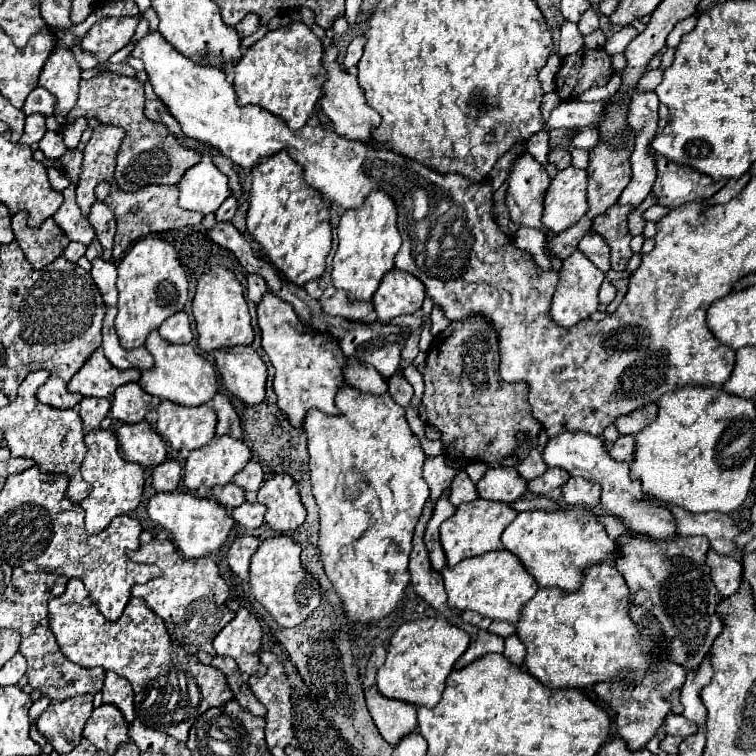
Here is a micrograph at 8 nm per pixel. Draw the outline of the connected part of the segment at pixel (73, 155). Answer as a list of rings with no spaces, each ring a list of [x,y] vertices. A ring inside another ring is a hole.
[[[67,150],[67,152],[65,152],[61,158],[59,158],[61,170],[65,172],[65,176],[67,176],[71,182],[77,182],[77,180],[79,180],[79,172],[81,172],[81,160],[83,160],[81,150]]]

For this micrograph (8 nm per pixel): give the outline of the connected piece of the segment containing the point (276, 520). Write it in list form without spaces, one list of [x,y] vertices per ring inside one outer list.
[[[289,474],[269,478],[261,488],[257,502],[267,506],[265,522],[277,532],[291,532],[305,520],[305,508],[295,480]]]

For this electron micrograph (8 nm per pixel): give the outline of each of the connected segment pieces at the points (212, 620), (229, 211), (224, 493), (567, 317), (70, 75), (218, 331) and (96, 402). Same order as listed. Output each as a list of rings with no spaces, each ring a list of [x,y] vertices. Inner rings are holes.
[[[151,540],[137,552],[131,552],[129,558],[139,564],[155,564],[161,568],[161,578],[149,580],[143,586],[133,586],[131,594],[143,598],[145,604],[165,620],[171,640],[189,654],[201,650],[215,654],[213,640],[217,632],[221,632],[221,628],[235,617],[235,613],[225,606],[230,589],[217,574],[217,564],[207,556],[201,560],[185,560],[171,540]]]
[[[229,196],[229,198],[217,208],[215,220],[217,220],[217,222],[231,222],[231,218],[235,216],[235,212],[237,212],[237,200],[235,200],[233,196]]]
[[[225,484],[225,486],[215,486],[213,496],[219,504],[223,504],[227,510],[233,510],[235,506],[241,506],[245,502],[245,490],[239,488],[237,484]]]
[[[579,250],[573,252],[565,262],[563,268],[559,270],[559,282],[553,294],[553,302],[551,302],[551,314],[553,320],[565,328],[577,324],[579,320],[589,318],[593,312],[597,312],[599,300],[597,300],[597,292],[601,282],[605,280],[605,274],[593,264],[589,262],[589,258],[585,254],[581,254]]]
[[[57,40],[57,52],[49,56],[41,72],[39,86],[43,86],[55,96],[53,116],[57,118],[59,124],[65,124],[69,108],[73,108],[73,104],[77,102],[79,80],[81,80],[81,70],[75,62],[73,52],[67,50],[61,40]]]
[[[217,266],[211,272],[201,276],[195,298],[193,298],[193,316],[197,324],[195,326],[197,344],[199,344],[199,350],[205,354],[213,350],[221,350],[221,348],[249,346],[253,342],[251,316],[249,316],[249,308],[243,296],[243,286],[237,282],[235,274],[223,266]]]
[[[83,398],[77,410],[85,430],[97,430],[101,420],[109,414],[109,408],[111,408],[111,402],[107,398]]]

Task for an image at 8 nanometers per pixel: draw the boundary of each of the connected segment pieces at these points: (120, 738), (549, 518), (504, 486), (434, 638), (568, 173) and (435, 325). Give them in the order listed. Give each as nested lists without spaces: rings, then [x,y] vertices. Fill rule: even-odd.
[[[109,704],[95,708],[83,726],[83,738],[87,738],[95,748],[109,754],[117,750],[117,744],[129,742],[127,722],[121,716],[119,708],[113,708]]]
[[[559,508],[559,510],[525,510],[525,512],[519,512],[517,518],[505,528],[501,540],[503,540],[503,546],[521,560],[525,570],[537,580],[539,586],[561,588],[565,592],[571,592],[581,584],[581,580],[583,580],[581,570],[583,568],[587,568],[589,564],[607,560],[615,548],[613,540],[609,540],[603,524],[597,522],[597,516],[591,508]]]
[[[487,468],[483,478],[475,486],[479,498],[501,500],[501,502],[519,500],[527,492],[525,480],[517,476],[515,468]]]
[[[421,618],[403,622],[389,642],[385,664],[377,672],[377,688],[391,700],[433,708],[441,700],[441,692],[449,672],[453,670],[453,664],[467,646],[469,634],[445,618]]]
[[[567,166],[557,172],[545,190],[543,226],[553,234],[573,226],[587,208],[587,172]]]
[[[435,306],[433,312],[431,312],[431,332],[437,334],[437,332],[441,332],[443,328],[447,328],[447,324],[449,324],[449,320],[445,318],[443,310],[441,310],[439,306]]]

